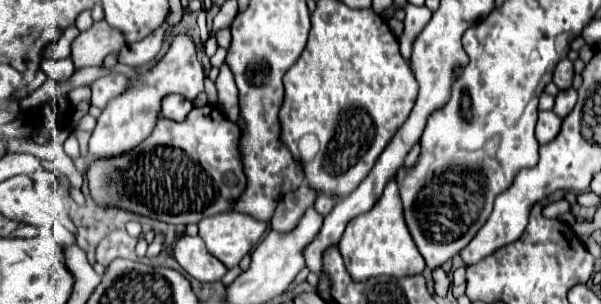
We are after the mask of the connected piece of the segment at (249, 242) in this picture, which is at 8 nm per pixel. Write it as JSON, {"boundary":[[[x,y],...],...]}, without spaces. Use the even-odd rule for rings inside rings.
{"boundary":[[[226,212],[204,218],[198,228],[210,254],[224,262],[226,268],[234,268],[262,238],[268,224],[254,220],[248,214]]]}

